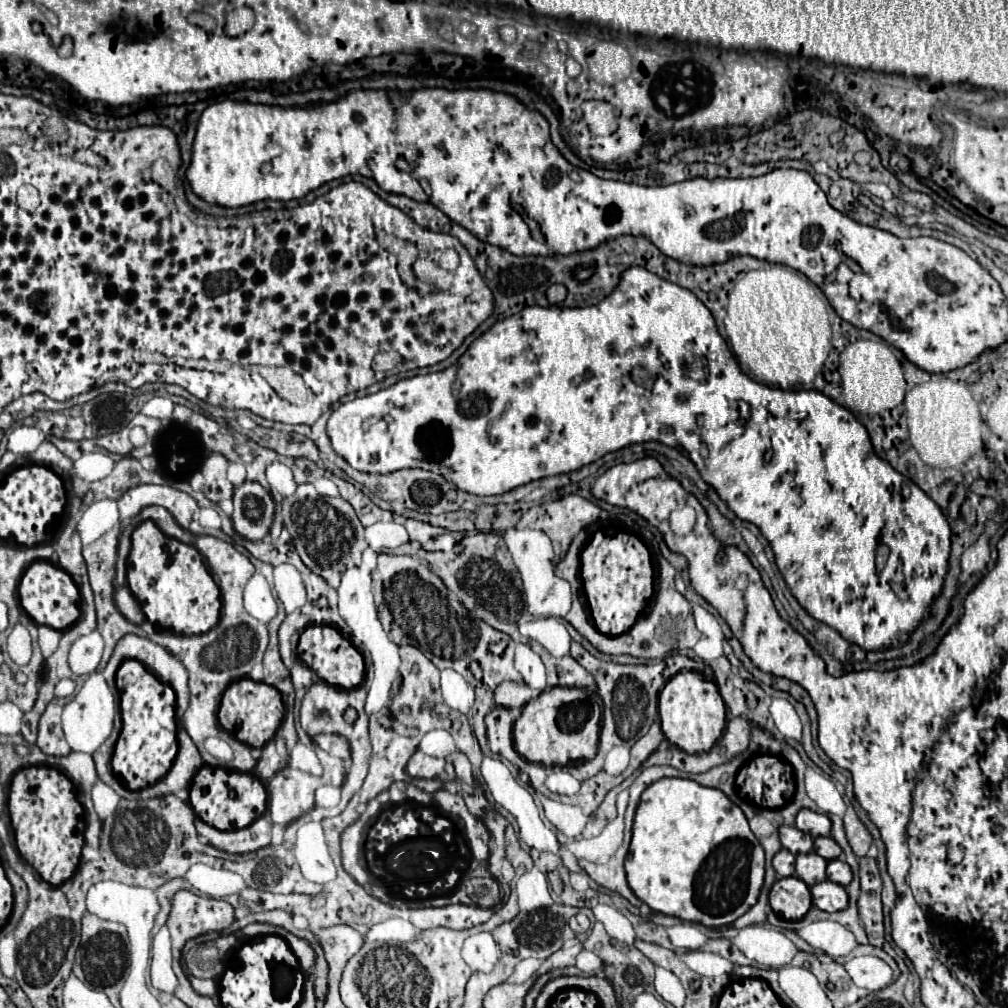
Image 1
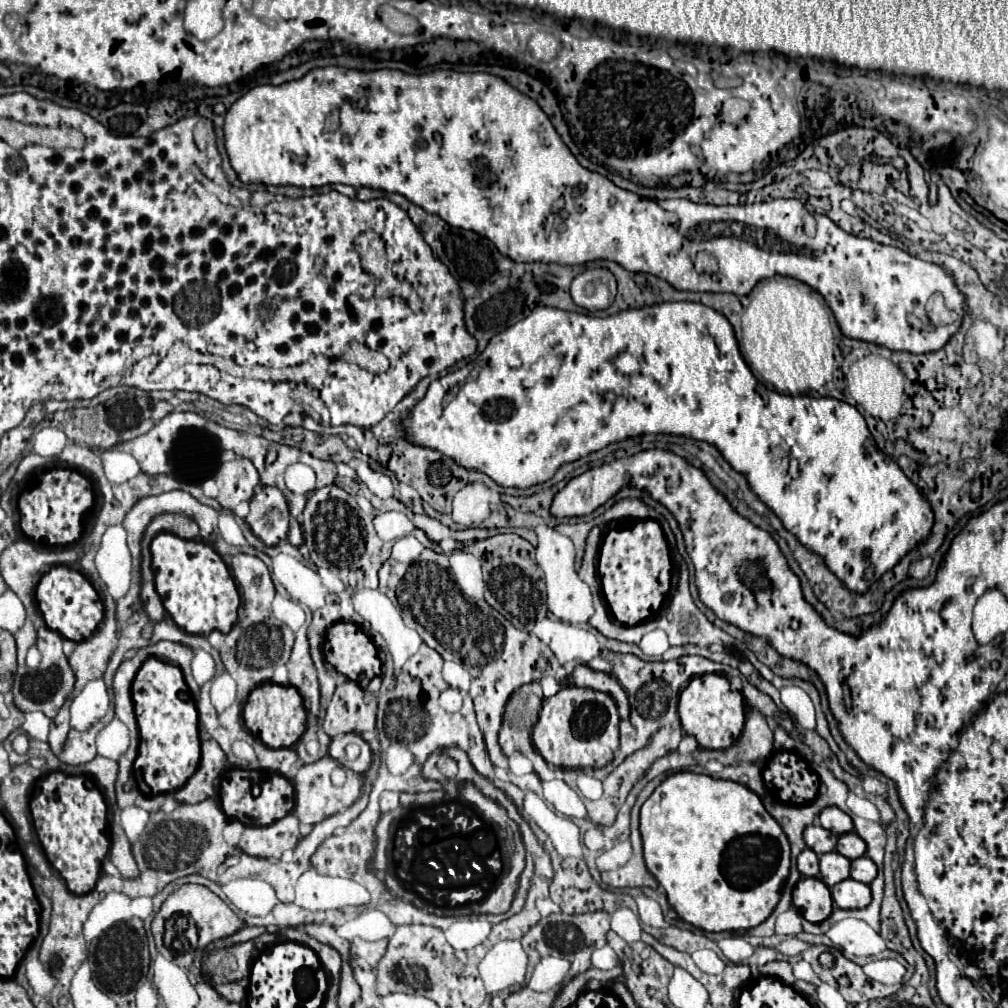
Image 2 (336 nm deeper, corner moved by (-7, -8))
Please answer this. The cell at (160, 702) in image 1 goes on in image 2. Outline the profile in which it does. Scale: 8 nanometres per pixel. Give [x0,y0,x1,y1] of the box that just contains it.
[132,657,200,795]

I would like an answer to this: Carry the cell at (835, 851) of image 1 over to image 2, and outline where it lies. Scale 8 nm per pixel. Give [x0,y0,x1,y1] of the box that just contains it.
[836,833,866,861]

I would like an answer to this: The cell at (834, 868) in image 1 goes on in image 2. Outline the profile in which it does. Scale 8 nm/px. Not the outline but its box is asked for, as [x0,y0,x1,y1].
[850,857,876,883]

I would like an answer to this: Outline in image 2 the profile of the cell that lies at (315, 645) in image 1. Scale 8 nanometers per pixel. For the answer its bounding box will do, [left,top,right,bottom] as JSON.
[324,623,380,687]

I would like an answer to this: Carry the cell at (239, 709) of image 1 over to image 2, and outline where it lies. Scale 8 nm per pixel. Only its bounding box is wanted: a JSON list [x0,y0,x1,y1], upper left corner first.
[244,683,306,749]

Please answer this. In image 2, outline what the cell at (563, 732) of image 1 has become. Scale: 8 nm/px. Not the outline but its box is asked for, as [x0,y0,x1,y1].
[534,685,618,769]

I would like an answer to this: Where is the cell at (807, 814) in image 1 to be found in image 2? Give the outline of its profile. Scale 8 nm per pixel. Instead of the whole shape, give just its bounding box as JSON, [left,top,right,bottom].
[820,807,852,835]

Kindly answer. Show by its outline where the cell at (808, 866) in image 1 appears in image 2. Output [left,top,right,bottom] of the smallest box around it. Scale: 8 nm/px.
[818,851,850,887]

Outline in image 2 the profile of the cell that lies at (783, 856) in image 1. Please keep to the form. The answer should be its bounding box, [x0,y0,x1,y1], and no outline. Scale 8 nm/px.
[798,849,818,877]

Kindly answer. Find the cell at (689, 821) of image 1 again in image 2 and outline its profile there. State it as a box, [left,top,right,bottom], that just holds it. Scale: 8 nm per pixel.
[640,771,790,931]

